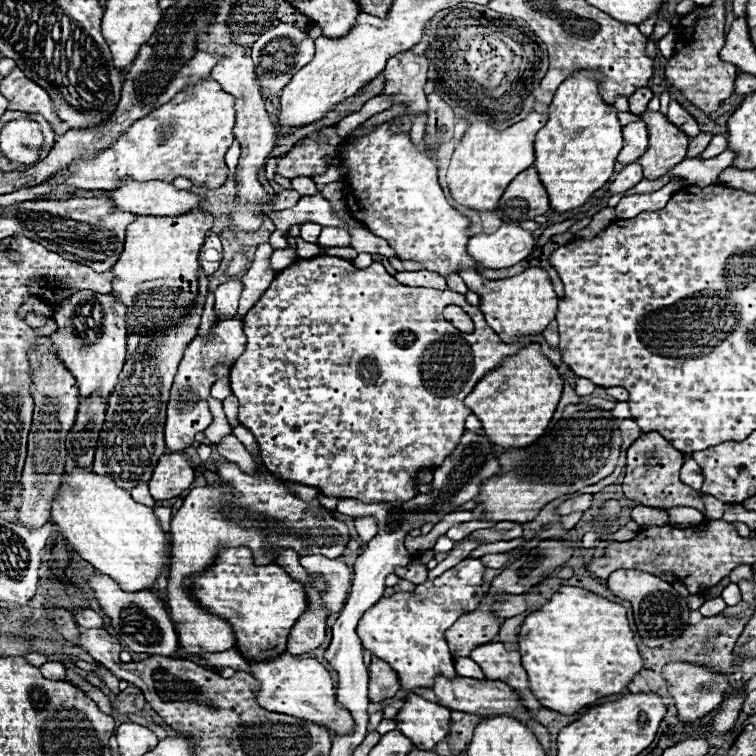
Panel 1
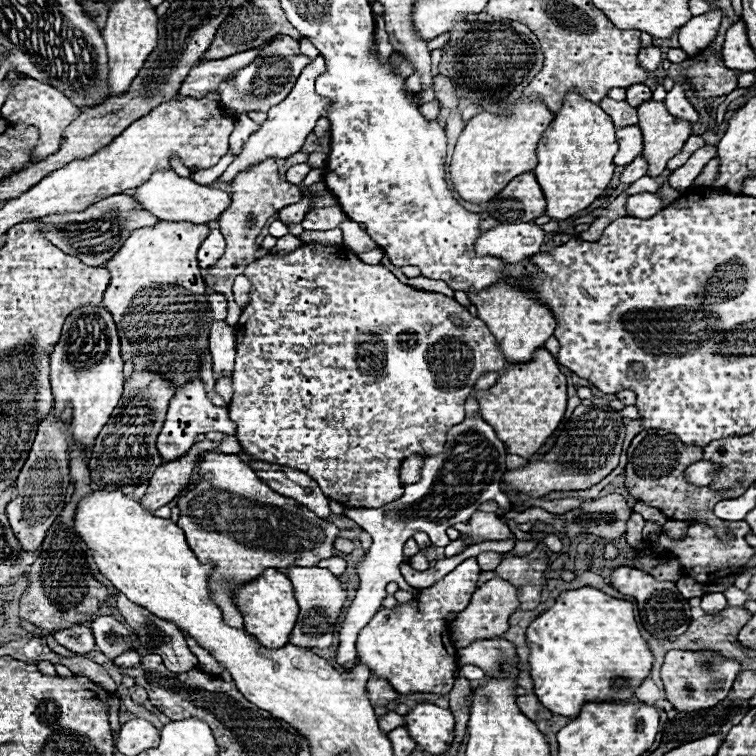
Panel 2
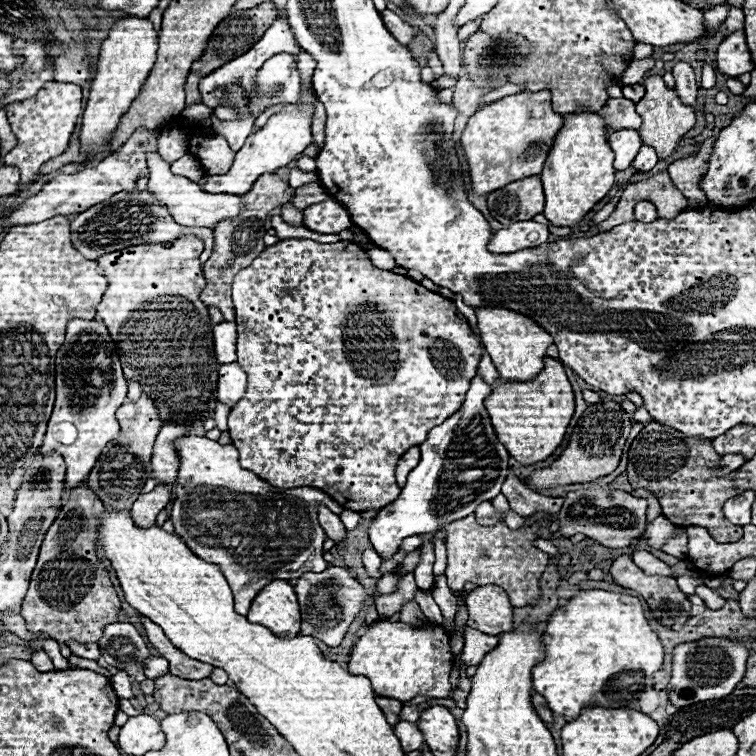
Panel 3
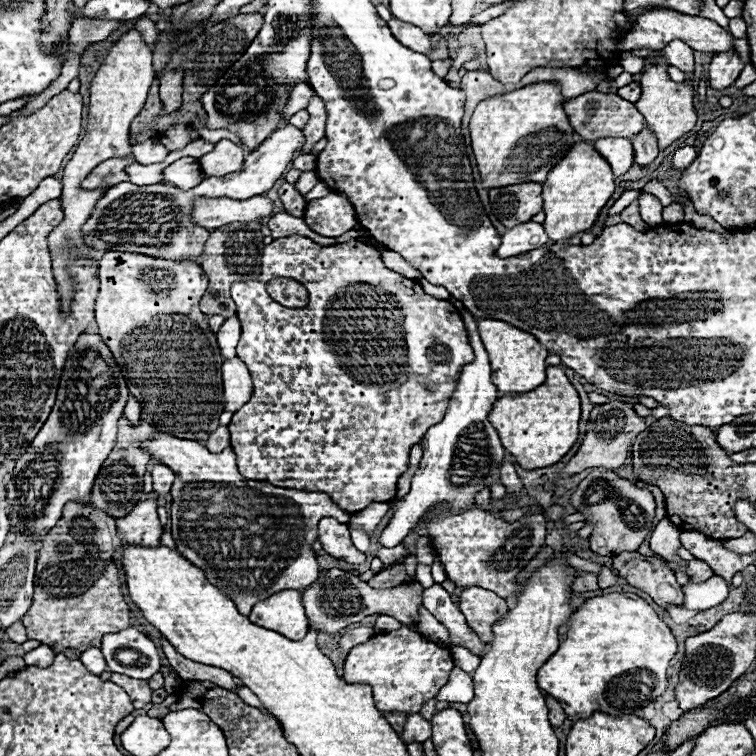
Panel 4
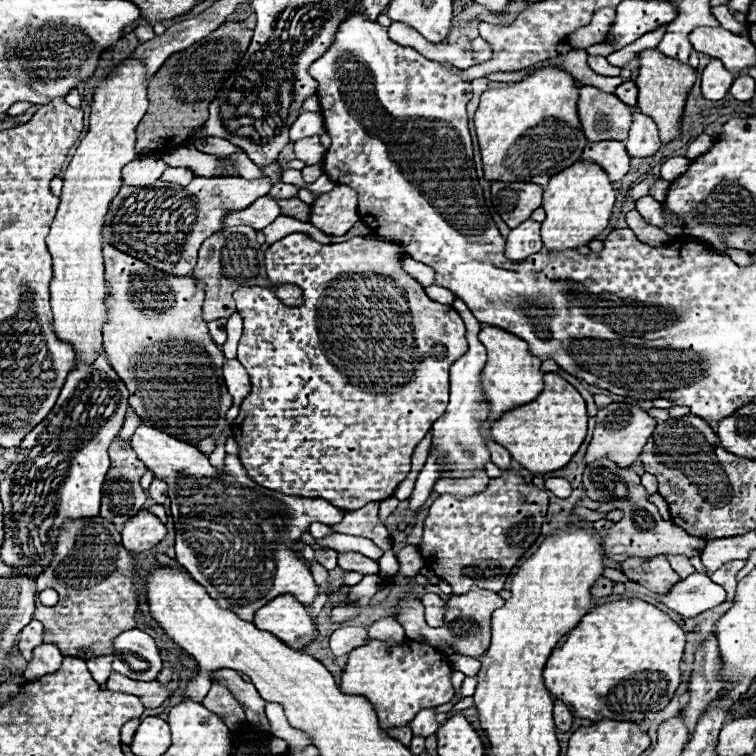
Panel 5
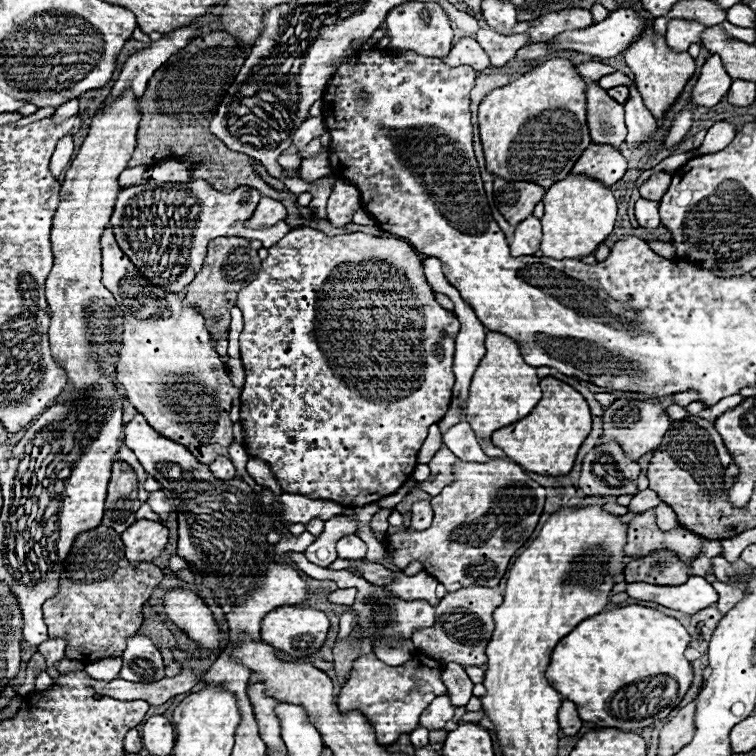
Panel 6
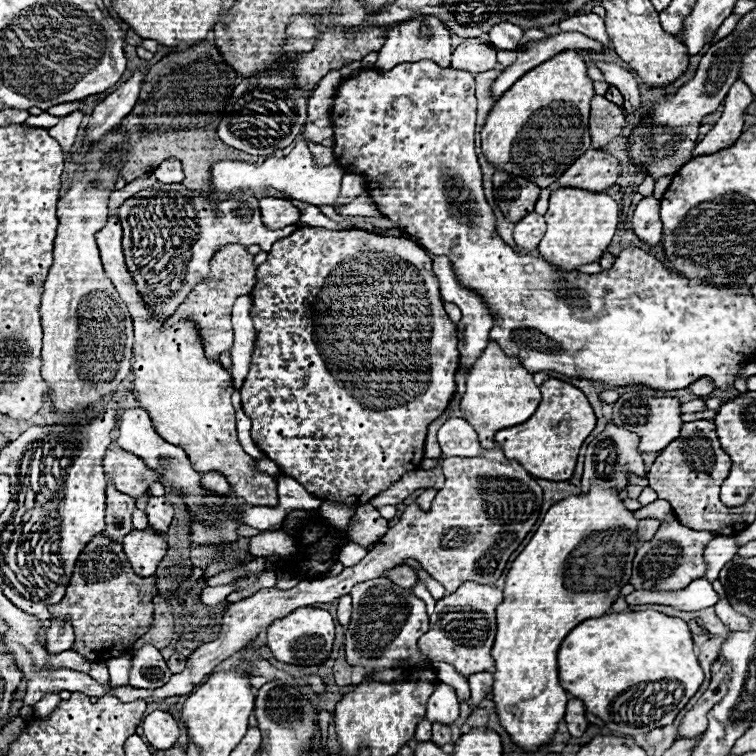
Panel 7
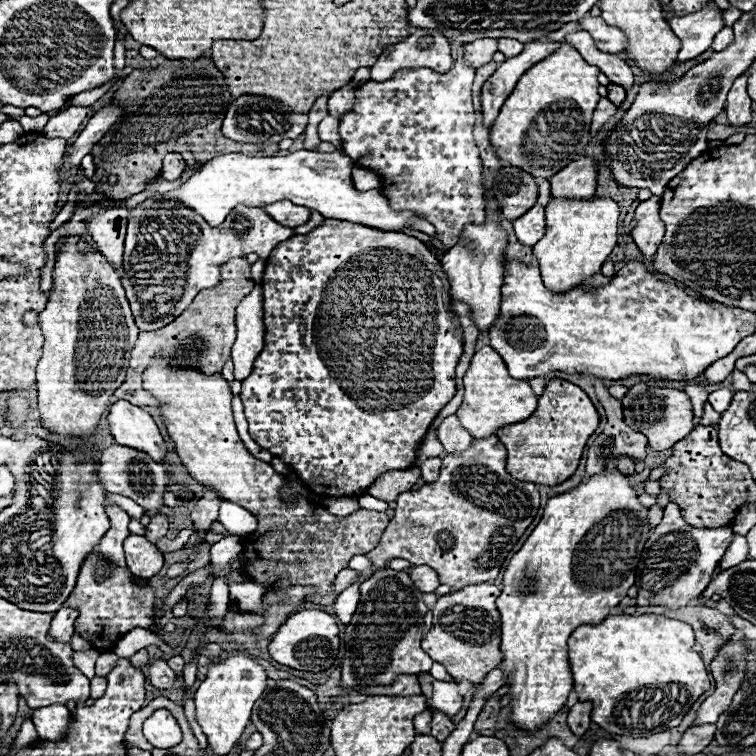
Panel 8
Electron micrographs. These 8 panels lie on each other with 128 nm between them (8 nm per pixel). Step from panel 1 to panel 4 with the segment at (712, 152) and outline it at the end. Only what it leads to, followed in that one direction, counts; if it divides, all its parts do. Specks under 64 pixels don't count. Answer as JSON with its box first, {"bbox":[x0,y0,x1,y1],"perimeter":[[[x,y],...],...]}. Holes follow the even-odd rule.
{"bbox":[638,194,664,228],"perimeter":[[[642,194],[638,204],[640,204],[640,216],[650,228],[664,224],[664,220],[662,220],[662,208],[664,206],[658,202],[658,198],[654,198],[652,194]]]}

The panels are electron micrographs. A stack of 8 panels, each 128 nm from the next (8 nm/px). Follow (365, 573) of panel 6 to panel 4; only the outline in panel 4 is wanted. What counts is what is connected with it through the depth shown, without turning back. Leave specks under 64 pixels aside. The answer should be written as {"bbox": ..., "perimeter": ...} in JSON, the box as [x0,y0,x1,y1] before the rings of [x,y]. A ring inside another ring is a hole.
{"bbox":[318,518,366,564],"perimeter":[[[322,518],[322,522],[318,522],[318,540],[322,542],[326,554],[330,554],[334,558],[346,560],[348,564],[366,562],[366,554],[354,548],[348,526],[340,524],[334,518]]]}

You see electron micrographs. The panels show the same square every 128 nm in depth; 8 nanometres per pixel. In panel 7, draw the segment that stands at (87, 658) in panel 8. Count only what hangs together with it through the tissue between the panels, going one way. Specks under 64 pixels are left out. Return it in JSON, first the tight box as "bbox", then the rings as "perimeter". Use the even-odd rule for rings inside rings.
{"bbox":[48,650,92,672],"perimeter":[[[68,650],[68,652],[62,652],[62,654],[48,658],[48,666],[50,668],[70,668],[70,670],[78,670],[78,672],[88,672],[92,664],[82,660],[76,652]]]}

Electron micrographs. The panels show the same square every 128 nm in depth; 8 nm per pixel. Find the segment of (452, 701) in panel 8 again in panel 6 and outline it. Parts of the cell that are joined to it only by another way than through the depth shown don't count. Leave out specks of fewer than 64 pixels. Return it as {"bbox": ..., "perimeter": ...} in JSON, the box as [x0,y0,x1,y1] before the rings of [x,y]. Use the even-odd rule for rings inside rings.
{"bbox":[420,696,454,728],"perimeter":[[[436,696],[432,704],[420,714],[422,728],[444,728],[448,720],[454,716],[454,706],[450,704],[448,696]]]}

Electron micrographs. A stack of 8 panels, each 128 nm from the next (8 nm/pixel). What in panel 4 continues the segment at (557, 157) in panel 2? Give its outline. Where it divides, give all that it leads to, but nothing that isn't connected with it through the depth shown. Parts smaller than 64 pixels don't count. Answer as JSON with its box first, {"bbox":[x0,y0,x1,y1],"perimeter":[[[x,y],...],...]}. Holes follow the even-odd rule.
{"bbox":[544,140,614,242],"perimeter":[[[578,140],[570,146],[564,158],[550,170],[544,182],[544,214],[546,214],[546,234],[550,240],[560,242],[578,232],[586,232],[600,210],[606,206],[610,196],[614,194],[614,174],[610,164],[598,156],[598,150],[588,140]]]}

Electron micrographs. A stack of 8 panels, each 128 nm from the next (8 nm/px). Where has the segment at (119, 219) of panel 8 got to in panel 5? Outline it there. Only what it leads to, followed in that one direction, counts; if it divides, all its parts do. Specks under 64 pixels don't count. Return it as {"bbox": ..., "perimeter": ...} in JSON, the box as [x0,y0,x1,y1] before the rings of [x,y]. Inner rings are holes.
{"bbox":[102,244,232,454],"perimeter":[[[104,244],[104,262],[106,262],[104,304],[108,310],[102,328],[104,354],[108,356],[110,366],[128,386],[130,406],[144,420],[144,424],[154,426],[170,436],[178,436],[180,440],[198,446],[204,454],[210,454],[214,450],[214,440],[228,426],[224,416],[226,410],[232,406],[232,396],[228,394],[226,384],[222,380],[222,364],[226,358],[210,338],[206,322],[202,320],[204,284],[194,276],[174,276],[168,272],[160,272],[138,258],[118,252],[110,244]],[[208,436],[212,436],[212,442],[200,442]]]}

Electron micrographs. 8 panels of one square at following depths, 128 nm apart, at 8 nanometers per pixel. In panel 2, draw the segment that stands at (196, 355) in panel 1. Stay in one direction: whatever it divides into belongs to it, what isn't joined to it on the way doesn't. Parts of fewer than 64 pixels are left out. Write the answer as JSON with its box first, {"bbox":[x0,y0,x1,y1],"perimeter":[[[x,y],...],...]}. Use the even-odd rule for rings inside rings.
{"bbox":[158,372,236,460],"perimeter":[[[188,372],[190,374],[190,380],[186,384],[182,384],[174,398],[170,400],[170,408],[168,408],[168,416],[166,416],[166,422],[164,422],[164,428],[158,436],[158,450],[160,450],[160,456],[164,460],[176,460],[178,456],[184,456],[192,444],[196,442],[196,436],[198,434],[206,434],[210,430],[216,430],[216,432],[226,432],[226,434],[236,434],[236,424],[228,418],[228,408],[218,408],[214,406],[208,398],[206,398],[206,392],[204,392],[204,384],[200,380],[200,376],[196,372]]]}

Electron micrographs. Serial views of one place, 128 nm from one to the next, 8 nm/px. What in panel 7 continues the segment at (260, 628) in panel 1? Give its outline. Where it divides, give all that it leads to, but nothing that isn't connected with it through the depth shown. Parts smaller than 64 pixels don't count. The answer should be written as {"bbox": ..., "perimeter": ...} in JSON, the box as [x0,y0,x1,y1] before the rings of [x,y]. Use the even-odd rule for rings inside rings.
{"bbox":[268,608,334,666],"perimeter":[[[296,608],[288,616],[274,620],[274,624],[268,626],[268,648],[274,652],[276,660],[298,664],[298,666],[312,666],[322,664],[330,650],[334,640],[334,622],[328,610],[322,608]]]}

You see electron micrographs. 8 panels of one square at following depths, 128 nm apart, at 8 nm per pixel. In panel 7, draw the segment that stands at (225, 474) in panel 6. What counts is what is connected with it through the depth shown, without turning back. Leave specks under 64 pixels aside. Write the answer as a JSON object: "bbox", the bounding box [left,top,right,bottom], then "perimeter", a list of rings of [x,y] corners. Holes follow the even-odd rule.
{"bbox":[202,470,230,496],"perimeter":[[[216,470],[202,474],[202,486],[204,486],[206,490],[212,490],[212,492],[220,494],[220,496],[230,490],[230,484],[228,484],[226,476],[220,474],[220,472],[216,472]]]}

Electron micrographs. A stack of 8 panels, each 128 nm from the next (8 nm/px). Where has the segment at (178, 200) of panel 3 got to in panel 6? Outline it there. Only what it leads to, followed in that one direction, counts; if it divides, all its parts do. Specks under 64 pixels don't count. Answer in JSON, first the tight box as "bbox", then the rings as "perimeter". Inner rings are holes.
{"bbox":[246,198,286,228],"perimeter":[[[262,198],[254,214],[246,220],[246,228],[268,228],[286,218],[286,208],[272,198]]]}

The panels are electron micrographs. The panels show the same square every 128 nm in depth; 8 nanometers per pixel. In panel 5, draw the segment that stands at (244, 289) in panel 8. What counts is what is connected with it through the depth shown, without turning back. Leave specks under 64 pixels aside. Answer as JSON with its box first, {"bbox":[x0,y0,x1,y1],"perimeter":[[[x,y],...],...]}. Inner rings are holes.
{"bbox":[194,226,268,320],"perimeter":[[[234,226],[234,228],[222,228],[222,232],[216,232],[214,236],[206,238],[206,242],[200,246],[198,264],[194,268],[194,278],[202,280],[206,284],[206,300],[204,300],[204,320],[218,320],[228,318],[236,312],[236,304],[232,298],[234,288],[240,288],[242,284],[250,286],[268,286],[268,278],[264,272],[264,260],[262,260],[262,248],[256,240],[256,230],[250,226]]]}

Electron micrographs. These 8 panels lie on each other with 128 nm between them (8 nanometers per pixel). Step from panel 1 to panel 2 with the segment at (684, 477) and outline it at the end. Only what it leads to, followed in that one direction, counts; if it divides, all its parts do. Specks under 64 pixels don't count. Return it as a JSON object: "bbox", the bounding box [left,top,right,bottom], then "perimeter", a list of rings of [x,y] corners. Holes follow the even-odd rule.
{"bbox":[686,460,716,486],"perimeter":[[[700,460],[686,468],[686,480],[694,486],[708,486],[714,478],[714,472],[716,472],[716,464]]]}

